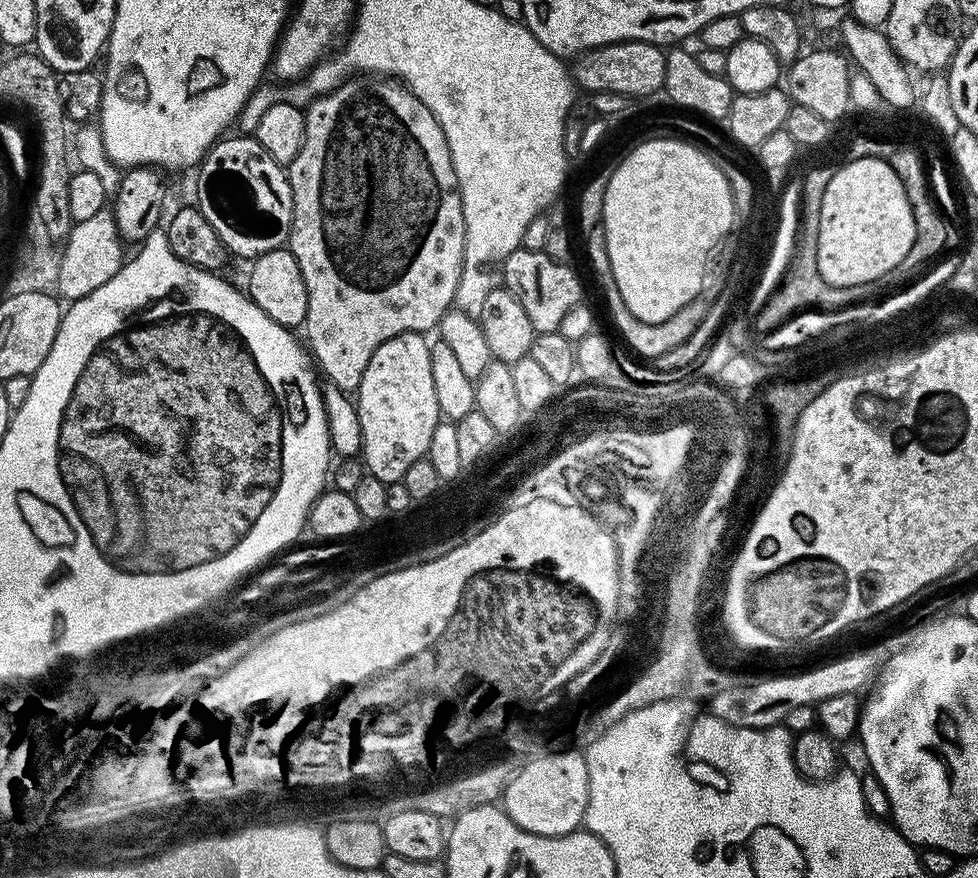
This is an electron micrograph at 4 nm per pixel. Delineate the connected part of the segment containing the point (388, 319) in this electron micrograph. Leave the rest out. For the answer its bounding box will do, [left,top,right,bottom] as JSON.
[286,74,466,393]

